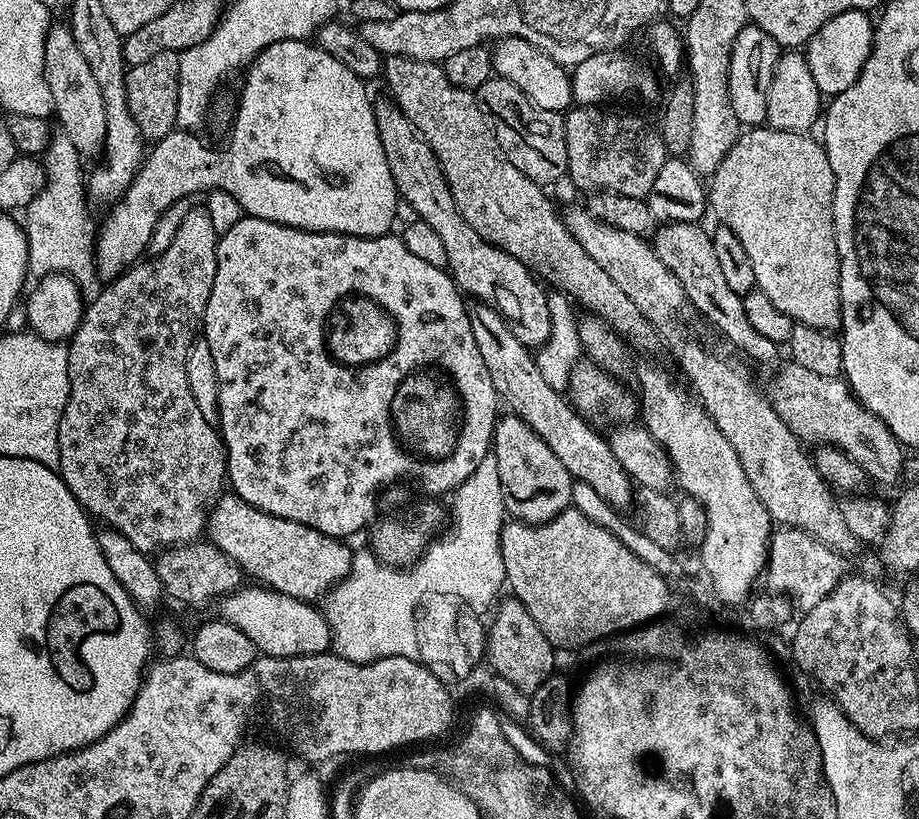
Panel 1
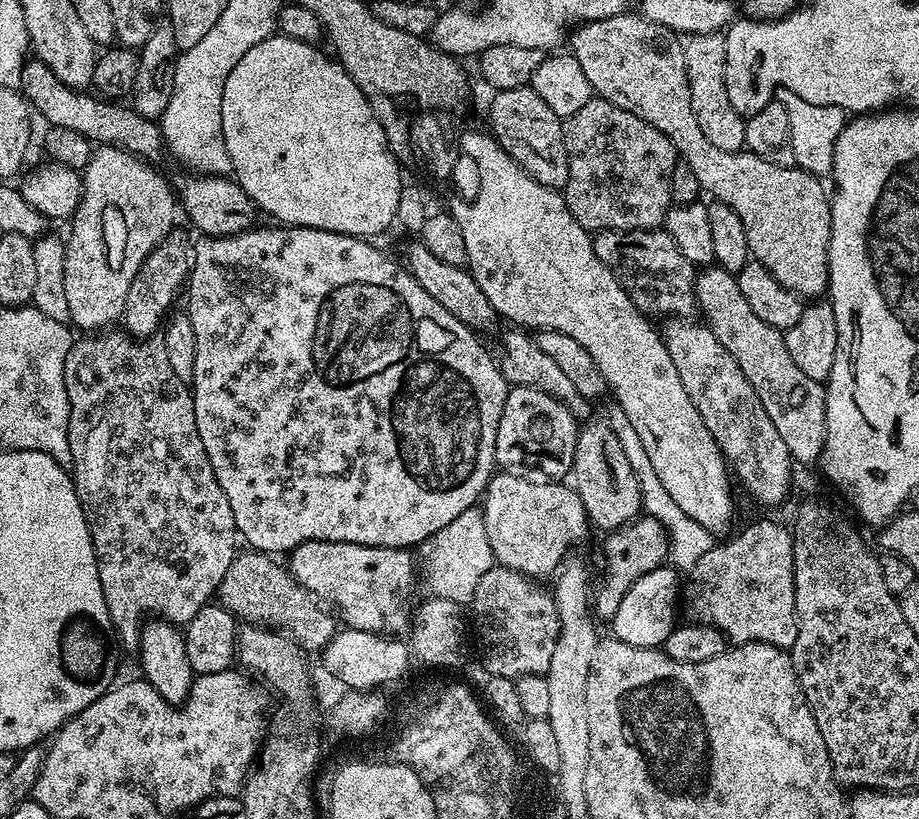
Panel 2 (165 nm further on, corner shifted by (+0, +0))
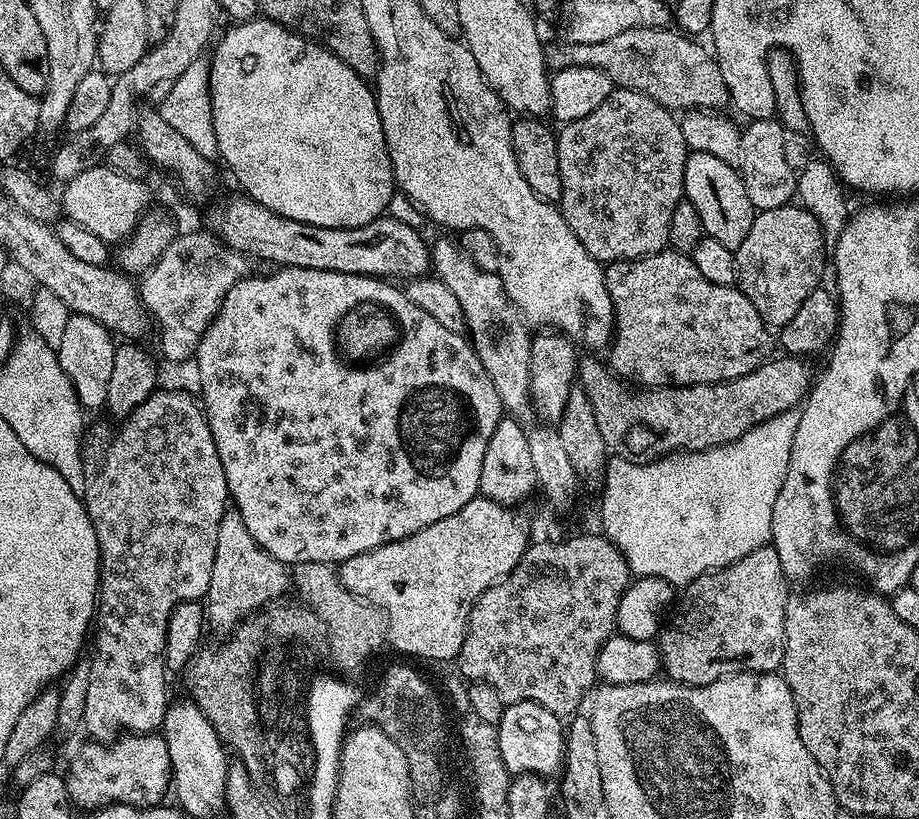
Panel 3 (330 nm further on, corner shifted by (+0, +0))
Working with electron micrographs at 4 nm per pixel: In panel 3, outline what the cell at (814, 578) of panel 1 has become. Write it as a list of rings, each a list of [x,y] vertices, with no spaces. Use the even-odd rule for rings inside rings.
[[[770,546],[683,585],[684,593],[679,593],[675,605],[677,616],[667,621],[658,636],[663,675],[693,688],[739,672],[776,672],[784,662],[788,587],[782,562]]]

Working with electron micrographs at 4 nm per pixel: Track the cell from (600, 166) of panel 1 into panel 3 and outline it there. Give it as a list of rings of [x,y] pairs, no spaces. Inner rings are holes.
[[[613,87],[598,110],[559,129],[556,145],[562,178],[558,207],[574,238],[578,238],[601,265],[607,266],[616,260],[646,258],[668,248],[668,227],[674,206],[685,199],[684,175],[690,151],[686,138],[682,138],[680,121],[669,109],[638,90]]]

